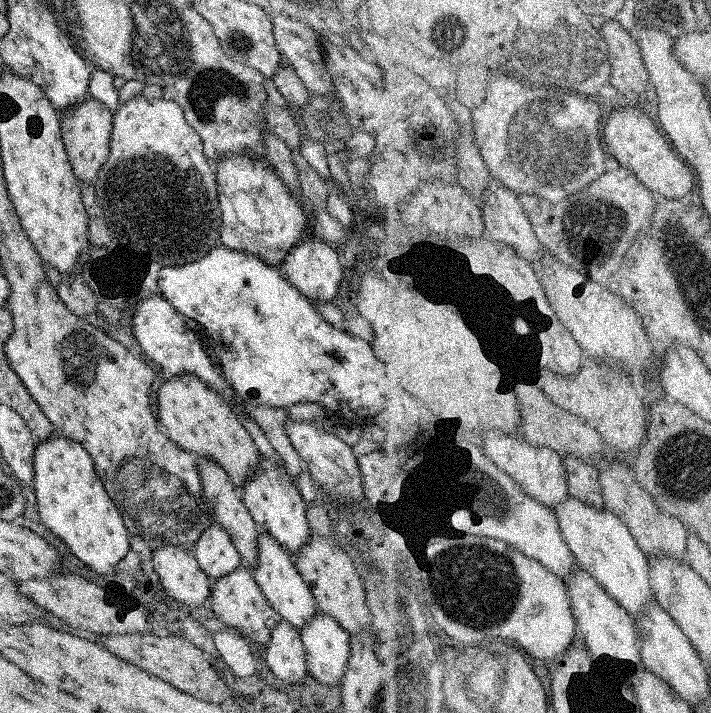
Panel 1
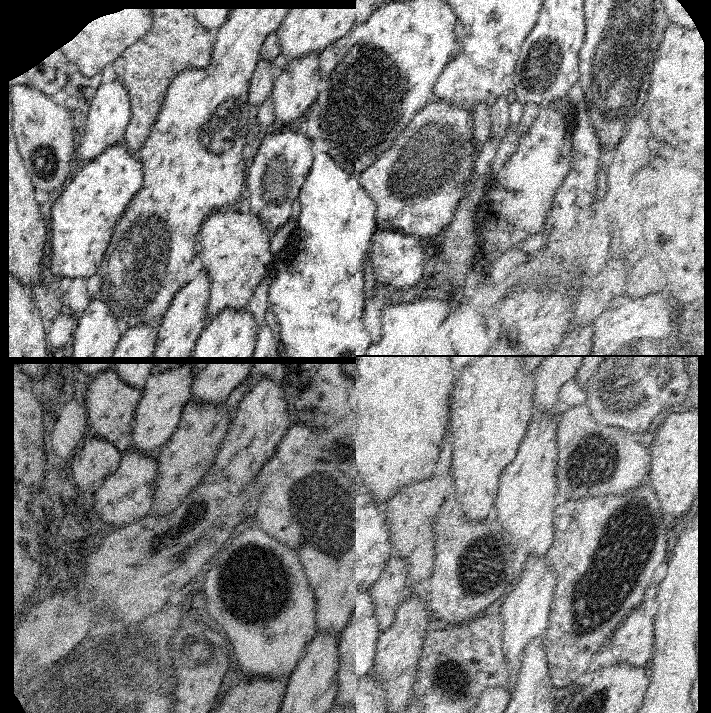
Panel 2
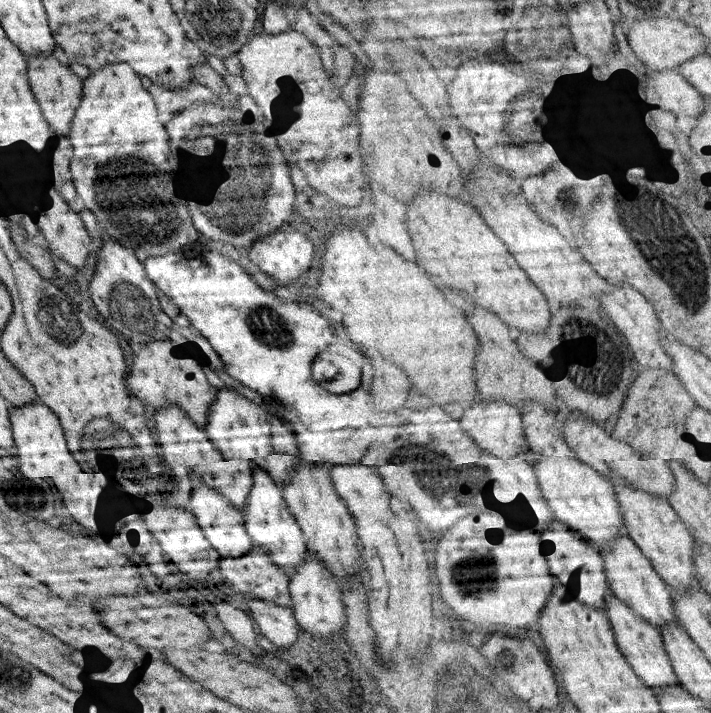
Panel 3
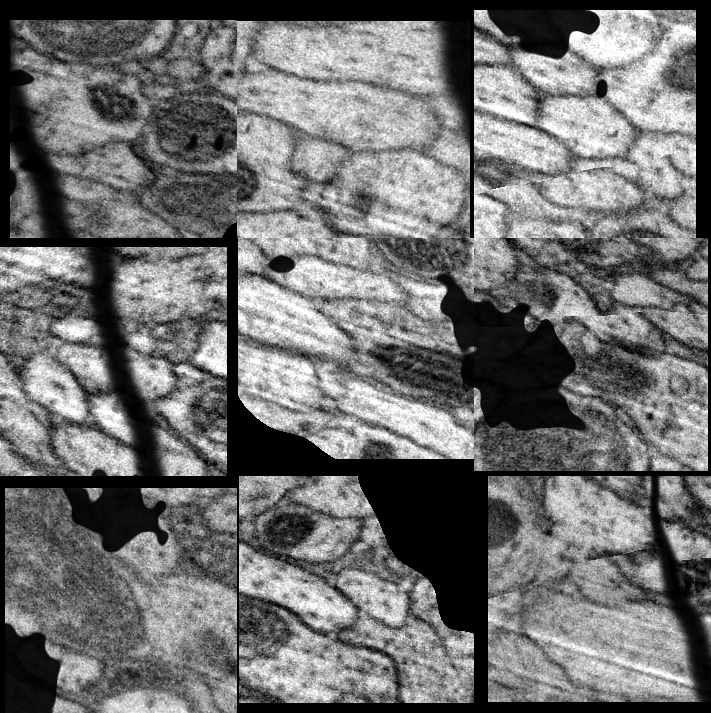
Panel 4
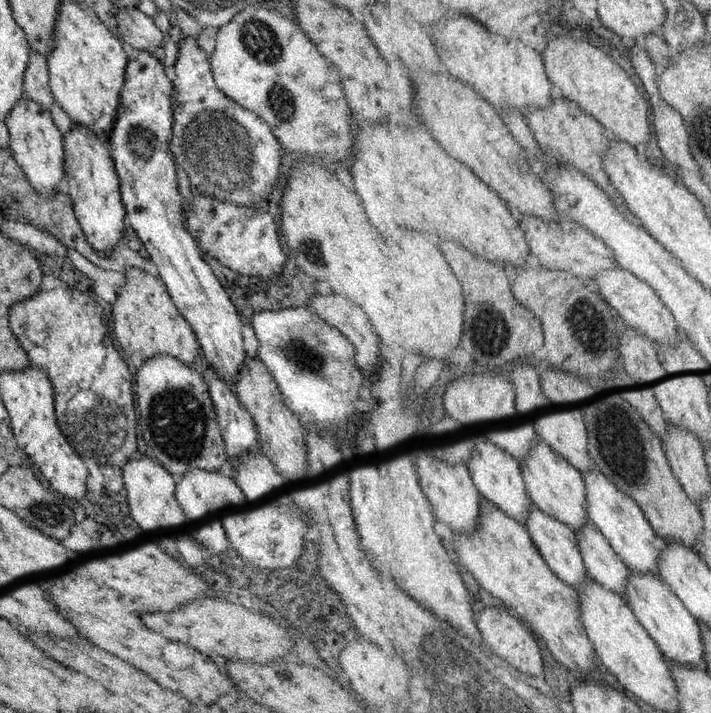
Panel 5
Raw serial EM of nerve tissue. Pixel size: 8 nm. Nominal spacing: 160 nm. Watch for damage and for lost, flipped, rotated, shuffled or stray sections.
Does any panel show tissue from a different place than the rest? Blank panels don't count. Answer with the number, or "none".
none

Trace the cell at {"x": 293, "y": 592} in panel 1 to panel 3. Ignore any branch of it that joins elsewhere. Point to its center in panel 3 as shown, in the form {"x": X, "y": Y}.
{"x": 266, "y": 519}

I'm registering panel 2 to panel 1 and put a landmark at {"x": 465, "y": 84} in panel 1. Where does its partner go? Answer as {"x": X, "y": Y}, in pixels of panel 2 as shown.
{"x": 633, "y": 284}

